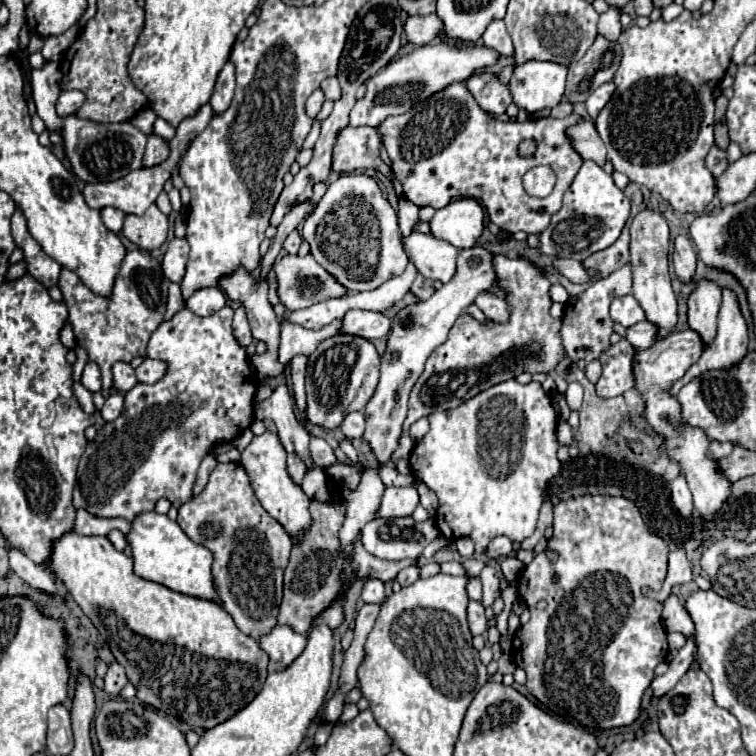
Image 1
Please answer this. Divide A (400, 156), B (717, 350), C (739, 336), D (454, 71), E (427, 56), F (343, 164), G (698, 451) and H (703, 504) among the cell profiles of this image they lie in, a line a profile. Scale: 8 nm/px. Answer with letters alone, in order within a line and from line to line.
A
B C
D E
F
G H

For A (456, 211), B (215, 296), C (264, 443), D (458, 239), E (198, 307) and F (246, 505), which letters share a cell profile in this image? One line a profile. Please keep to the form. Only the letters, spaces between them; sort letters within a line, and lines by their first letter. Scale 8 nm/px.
A D
B E
C
F

